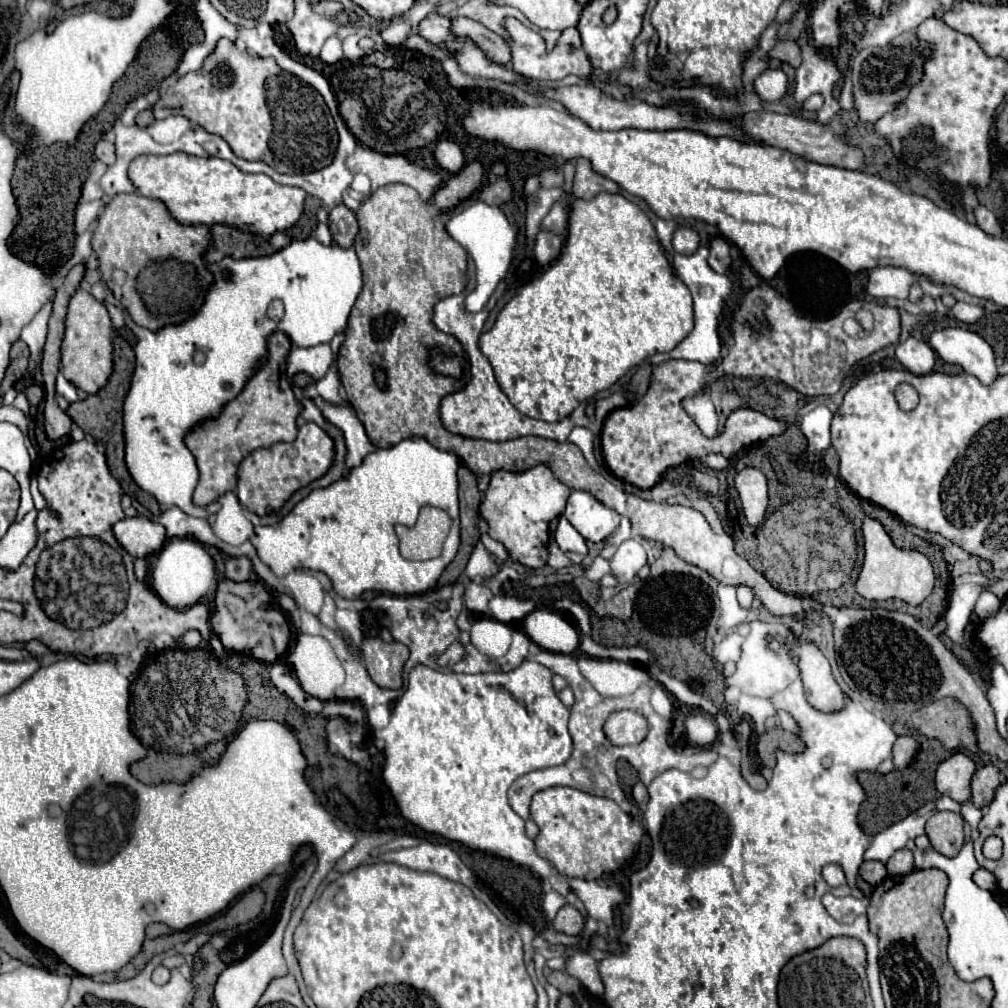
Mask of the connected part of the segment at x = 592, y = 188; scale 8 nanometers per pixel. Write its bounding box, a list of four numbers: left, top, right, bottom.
[572,159,620,199]

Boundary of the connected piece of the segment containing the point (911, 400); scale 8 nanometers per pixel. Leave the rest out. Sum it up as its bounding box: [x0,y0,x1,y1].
[896,383,918,411]

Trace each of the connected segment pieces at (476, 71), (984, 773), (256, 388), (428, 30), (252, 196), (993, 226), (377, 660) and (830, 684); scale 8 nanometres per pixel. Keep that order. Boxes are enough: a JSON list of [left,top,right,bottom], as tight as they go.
[[454,45,524,83],[972,765,1000,809],[186,333,302,507],[418,11,450,41],[128,153,304,239],[974,205,1004,237],[362,639,409,689],[792,635,848,713]]

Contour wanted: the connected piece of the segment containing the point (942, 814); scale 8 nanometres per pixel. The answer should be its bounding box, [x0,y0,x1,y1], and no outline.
[926,811,964,857]

